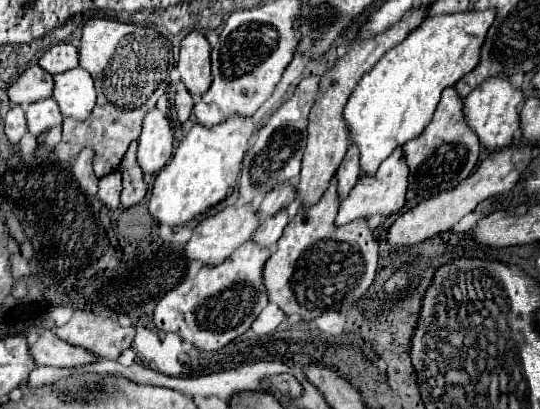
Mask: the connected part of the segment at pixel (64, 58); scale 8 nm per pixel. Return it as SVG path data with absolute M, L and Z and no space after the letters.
M71 42L55 44L45 52L45 56L39 60L39 66L45 68L49 74L61 74L71 68L79 66L79 50Z

